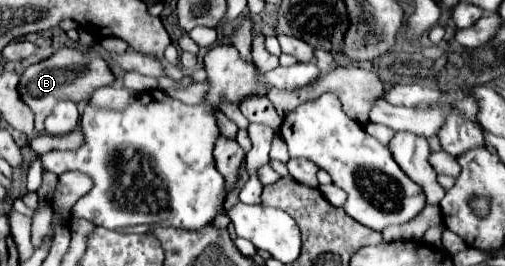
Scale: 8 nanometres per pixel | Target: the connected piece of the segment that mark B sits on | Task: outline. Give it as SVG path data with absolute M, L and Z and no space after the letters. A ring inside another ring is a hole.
M63 47L59 51L55 51L51 57L27 67L23 71L21 77L21 85L19 85L19 93L23 97L23 101L33 109L35 113L35 129L39 133L43 133L43 121L47 115L51 115L53 107L61 101L61 99L71 99L73 103L81 103L87 101L95 89L111 85L115 81L113 71L109 69L109 65L105 63L105 59L95 51L79 51L79 49L71 49L71 47Z

